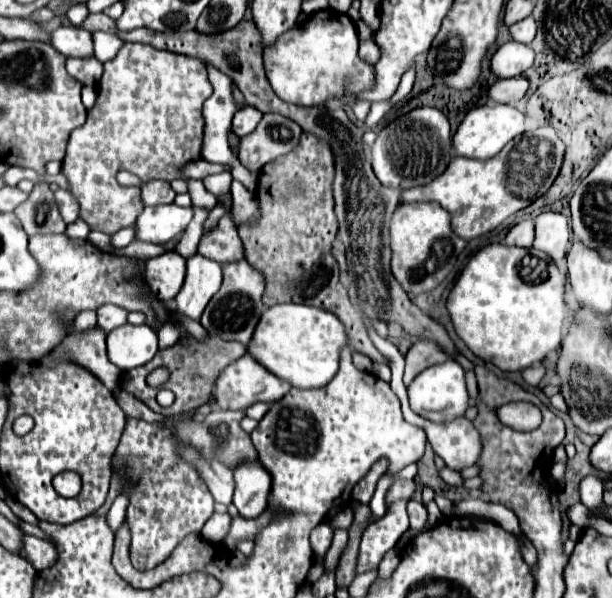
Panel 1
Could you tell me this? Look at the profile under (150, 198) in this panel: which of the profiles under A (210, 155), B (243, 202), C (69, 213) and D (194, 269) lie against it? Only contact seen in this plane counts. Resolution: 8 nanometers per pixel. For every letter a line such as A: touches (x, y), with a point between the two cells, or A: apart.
A: apart
B: apart
C: apart
D: apart

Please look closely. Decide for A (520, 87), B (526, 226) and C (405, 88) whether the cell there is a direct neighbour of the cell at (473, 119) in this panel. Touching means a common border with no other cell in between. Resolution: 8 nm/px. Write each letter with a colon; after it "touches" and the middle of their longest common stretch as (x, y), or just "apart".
A: touches (503, 103)
B: apart
C: apart

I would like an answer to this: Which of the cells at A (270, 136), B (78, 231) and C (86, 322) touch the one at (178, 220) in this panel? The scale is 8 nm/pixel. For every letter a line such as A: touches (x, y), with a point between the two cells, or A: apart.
A: apart
B: apart
C: apart

